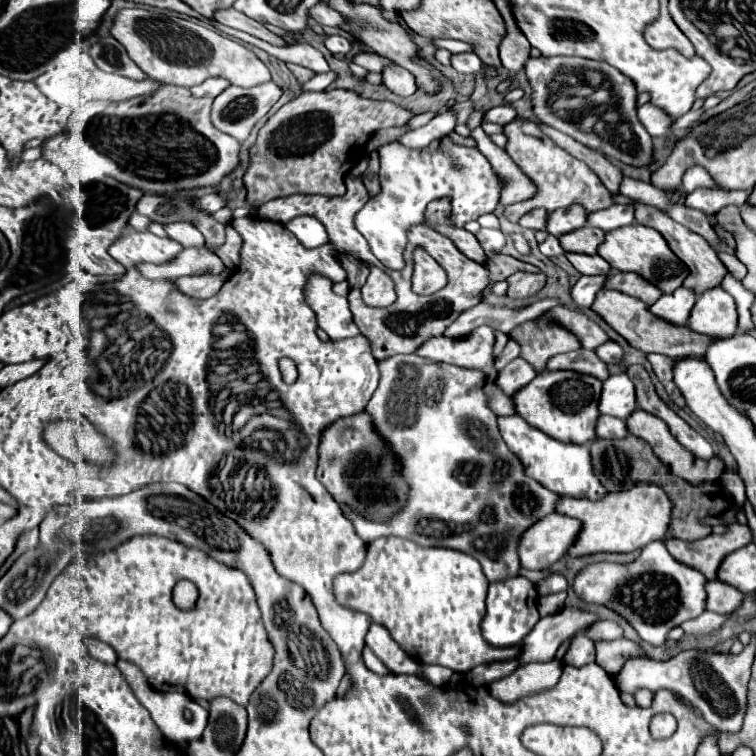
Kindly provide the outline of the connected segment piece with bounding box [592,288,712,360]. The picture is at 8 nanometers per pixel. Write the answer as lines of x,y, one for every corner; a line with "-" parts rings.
604,288
596,296
592,310
596,310
622,338
626,338
630,346
634,346
642,352
658,352
672,360
678,360
678,358
702,358
704,360
706,346
710,346
710,342
712,342
712,338
694,334
694,330
690,330
690,326
670,326
670,322
662,322
662,318
654,318
654,314
650,314
650,310
644,302
634,300
632,296
626,296
622,292
608,290
608,288

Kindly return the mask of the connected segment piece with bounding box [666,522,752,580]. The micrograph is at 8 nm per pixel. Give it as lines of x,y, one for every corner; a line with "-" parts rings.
734,522
730,524
730,530
726,534
710,534
708,538
694,540
694,542
670,538
666,540
666,548
676,560
692,568
698,568
710,580
710,578
716,578
718,566
728,554
732,554
734,550
750,542
752,542
750,528

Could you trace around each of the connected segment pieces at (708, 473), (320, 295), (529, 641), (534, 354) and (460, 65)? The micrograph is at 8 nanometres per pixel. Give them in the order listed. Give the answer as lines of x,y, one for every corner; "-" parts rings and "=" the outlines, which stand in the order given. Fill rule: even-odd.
636,410
634,414
630,414
630,418
626,420
626,424
628,424
630,434
634,434
634,436
646,440
646,442
652,446
654,454
656,454
658,458
662,458
662,462
664,462
666,466
670,466
670,468
672,468
672,474
678,476
678,478
684,478
684,480
694,482
694,484
710,482
710,480
718,480
720,474
722,474
724,468
726,468
726,466
724,466
724,460
722,460
720,456
712,456
710,460
700,460
700,458
692,456
692,454
690,454
684,446
680,446
680,442
670,434
666,422
662,422
660,418
652,416
652,414
644,412
644,410
=
314,274
306,284
306,300
318,316
318,326
326,330
330,338
348,338
358,336
360,330
352,322
348,310
348,300
332,292
330,280
320,274
=
564,608
552,616
540,618
534,630
524,638
520,664
552,660
562,642
584,632
598,620
598,614
580,608
=
546,314
516,326
510,332
510,338
520,344
520,358
532,364
538,374
546,370
546,362
552,356
580,348
580,338
=
474,52
466,54
454,54
452,56
452,66
462,72
462,74
478,74
482,70
482,60

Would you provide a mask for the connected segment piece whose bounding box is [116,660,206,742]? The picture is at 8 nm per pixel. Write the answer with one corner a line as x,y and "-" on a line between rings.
118,660
116,666
122,670
122,674
126,676
126,680
132,686
134,694
146,706
146,710
152,714
152,720
156,722
156,726
160,728
160,732
170,742
190,742
190,740
194,740
194,738
200,736
200,732
206,726
206,710
200,708
200,704
194,698
190,698
186,694
180,694
180,692
156,692
156,690
152,690
148,686
148,682
144,680
144,674
132,662

